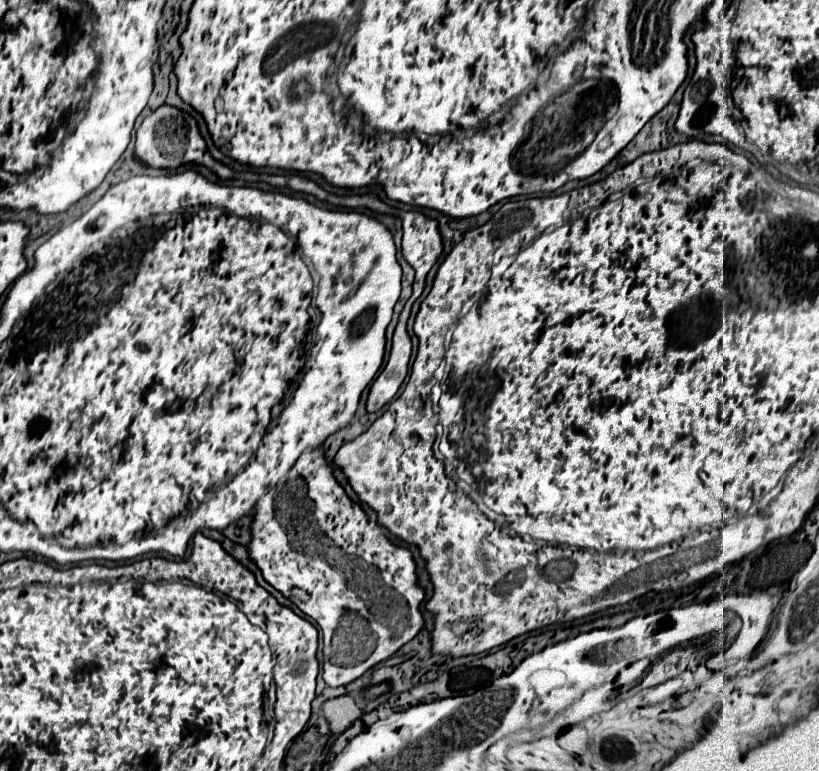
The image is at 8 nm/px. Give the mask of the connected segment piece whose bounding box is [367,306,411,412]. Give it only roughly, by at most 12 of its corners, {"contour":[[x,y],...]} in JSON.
{"contour":[[409,306],[397,322],[389,360],[369,390],[367,412],[381,410],[407,376]]}

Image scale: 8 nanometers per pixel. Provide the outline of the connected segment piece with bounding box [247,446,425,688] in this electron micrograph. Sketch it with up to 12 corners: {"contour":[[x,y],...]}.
{"contour":[[321,446],[257,500],[247,556],[347,686],[425,620],[411,552]]}

